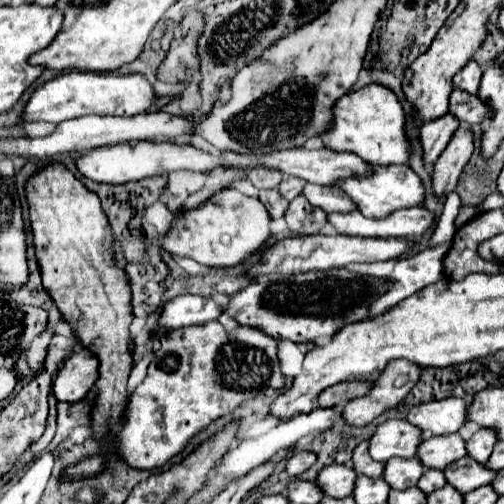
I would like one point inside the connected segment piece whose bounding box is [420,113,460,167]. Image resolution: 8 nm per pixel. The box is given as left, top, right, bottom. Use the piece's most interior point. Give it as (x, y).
(434, 136)

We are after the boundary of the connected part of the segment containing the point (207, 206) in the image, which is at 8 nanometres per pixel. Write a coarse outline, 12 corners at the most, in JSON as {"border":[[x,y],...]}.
{"border":[[232,187],[174,211],[168,253],[232,267],[270,237],[270,215]]}

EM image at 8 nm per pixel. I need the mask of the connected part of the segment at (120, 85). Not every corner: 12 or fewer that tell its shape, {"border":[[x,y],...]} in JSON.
{"border":[[68,71],[36,89],[26,121],[138,115],[156,99],[142,73]]}

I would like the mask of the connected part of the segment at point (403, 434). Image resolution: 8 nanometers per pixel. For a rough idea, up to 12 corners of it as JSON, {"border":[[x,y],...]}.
{"border":[[388,419],[370,439],[370,455],[414,457],[422,429],[406,419]]}

